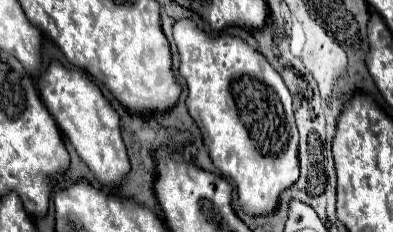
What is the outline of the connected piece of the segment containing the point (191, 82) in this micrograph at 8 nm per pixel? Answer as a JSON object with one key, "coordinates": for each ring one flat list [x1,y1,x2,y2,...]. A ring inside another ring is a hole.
{"coordinates":[[183,18,173,24,173,38,181,56,179,74,189,88,187,110,201,128,215,168,235,184,247,214,271,214,281,192,299,178,299,134,285,82,265,56,239,36,211,38,193,20]]}

